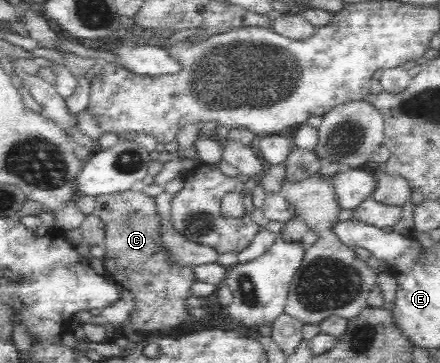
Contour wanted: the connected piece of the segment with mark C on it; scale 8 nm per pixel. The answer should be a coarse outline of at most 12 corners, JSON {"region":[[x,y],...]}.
{"region":[[96,195],[105,273],[136,299],[127,330],[182,326],[197,279],[161,244],[154,197]]}

